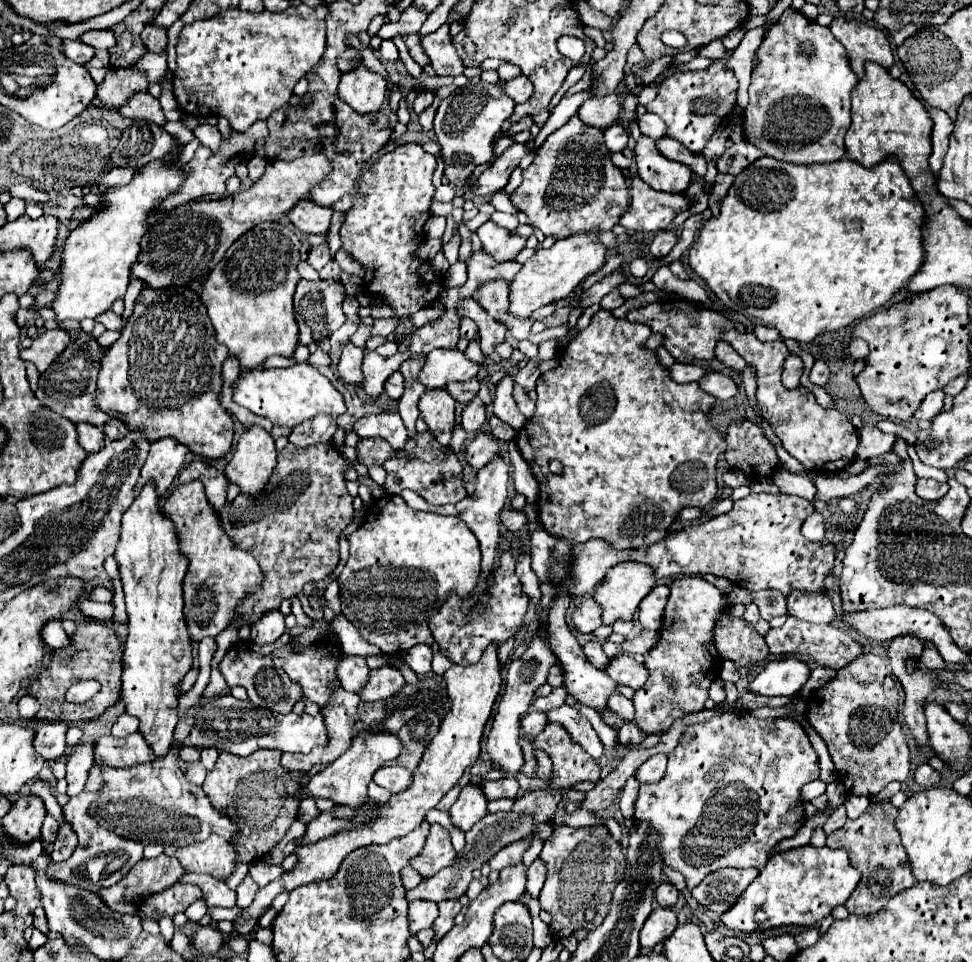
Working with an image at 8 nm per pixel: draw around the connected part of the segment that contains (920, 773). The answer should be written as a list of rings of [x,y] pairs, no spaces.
[[[921,764],[917,770],[915,770],[915,776],[913,776],[913,780],[915,780],[915,784],[919,784],[919,786],[923,786],[923,788],[933,788],[933,786],[937,786],[939,784],[939,772],[935,772],[929,764]]]

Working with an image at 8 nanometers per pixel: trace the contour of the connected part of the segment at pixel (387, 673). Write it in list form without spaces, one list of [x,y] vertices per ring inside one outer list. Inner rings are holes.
[[[381,666],[369,672],[369,682],[359,690],[359,700],[361,702],[377,702],[393,696],[397,688],[405,684],[405,678],[395,666]]]

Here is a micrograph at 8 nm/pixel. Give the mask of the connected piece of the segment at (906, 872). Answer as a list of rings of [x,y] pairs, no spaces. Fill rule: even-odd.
[[[889,800],[873,802],[857,820],[847,820],[841,830],[831,832],[827,836],[827,846],[843,848],[849,854],[851,866],[861,872],[861,880],[855,892],[845,902],[845,908],[851,914],[857,914],[857,916],[877,914],[887,904],[885,900],[917,884],[917,880],[913,880],[913,872],[909,868],[909,860],[901,844],[899,832],[893,828],[895,816],[897,816],[897,808],[891,806]]]

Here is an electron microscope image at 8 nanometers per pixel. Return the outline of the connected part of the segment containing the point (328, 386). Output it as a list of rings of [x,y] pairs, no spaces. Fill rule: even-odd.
[[[295,364],[291,368],[253,368],[243,372],[233,382],[233,402],[251,410],[257,416],[269,418],[275,426],[297,426],[303,420],[313,418],[323,412],[329,416],[339,416],[345,412],[345,402],[333,384],[317,372],[311,364]]]

